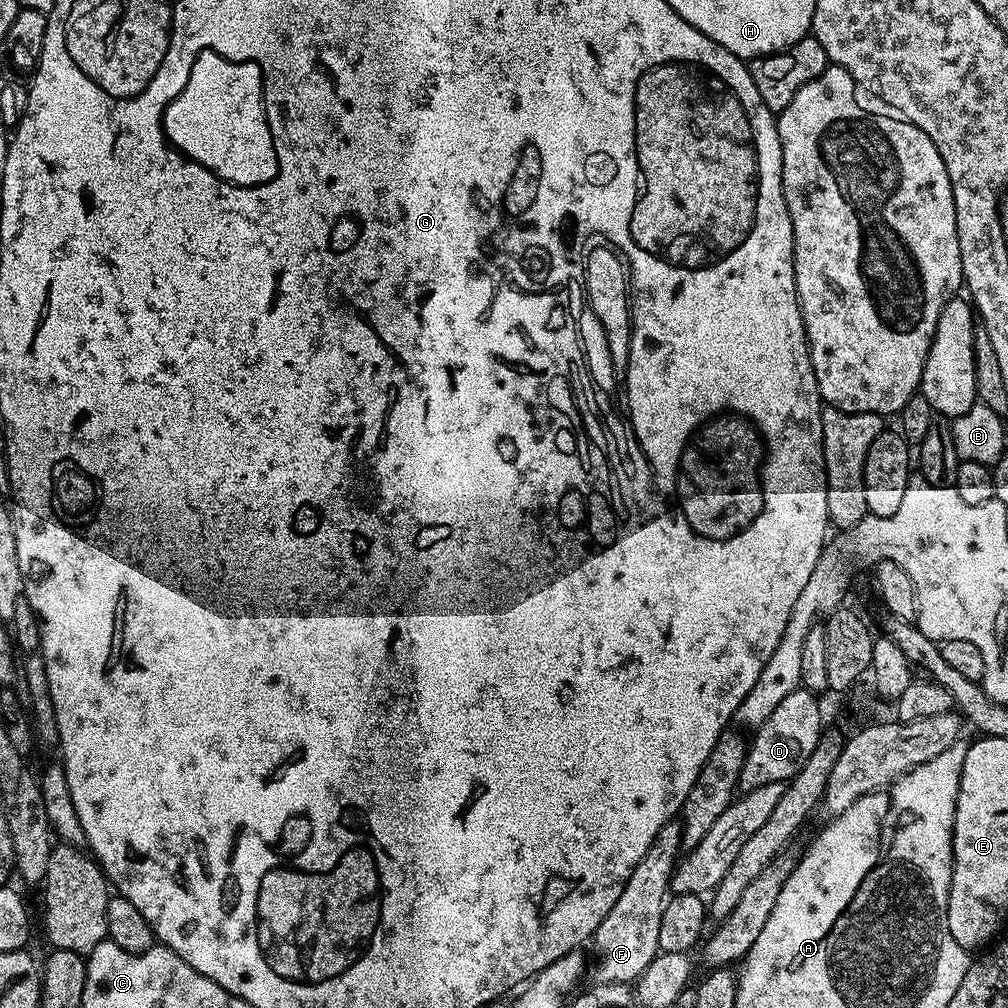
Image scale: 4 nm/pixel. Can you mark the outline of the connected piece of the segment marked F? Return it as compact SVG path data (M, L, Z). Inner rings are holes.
M679 819L672 820L658 830L658 838L650 842L650 850L642 854L642 862L634 866L622 894L618 894L618 902L614 902L610 914L602 918L594 937L596 969L591 979L595 983L631 985L660 952L658 926L662 926L662 910L670 892L672 872L682 854L681 838Z

